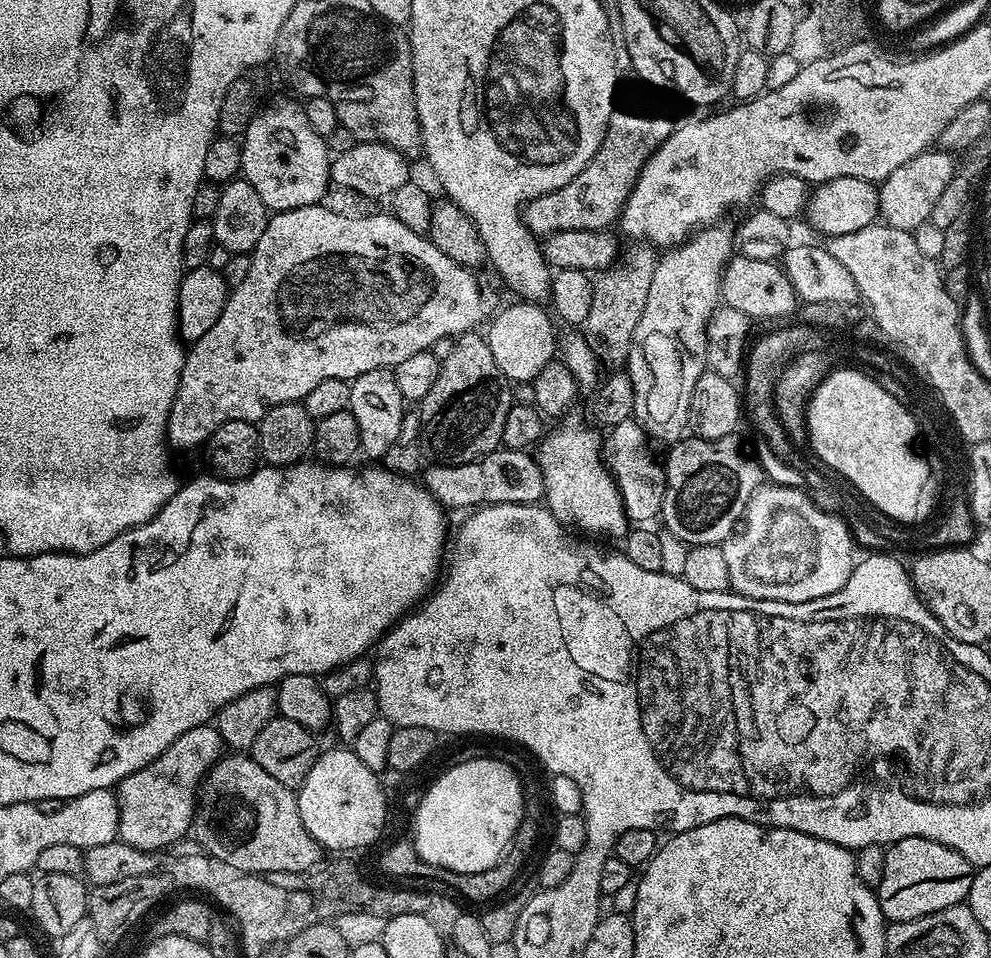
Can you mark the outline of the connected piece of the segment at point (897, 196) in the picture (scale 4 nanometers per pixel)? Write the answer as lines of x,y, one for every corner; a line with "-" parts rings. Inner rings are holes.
929,150
910,158
910,162
902,162
894,174
879,181
880,215
879,219
898,230
915,232
918,226
929,223
932,219
934,202
938,202
942,190
957,175
958,168
953,153
943,150

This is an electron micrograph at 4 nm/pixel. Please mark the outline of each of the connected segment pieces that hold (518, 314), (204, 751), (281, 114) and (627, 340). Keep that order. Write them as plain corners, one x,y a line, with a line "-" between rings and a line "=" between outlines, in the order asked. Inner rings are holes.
536,302
516,303
520,304
512,304
491,317
486,339
490,354
494,354
494,362
498,362
498,370
506,374
509,382
522,384
532,382
542,368
554,359
558,352
558,336
556,340
557,325
547,307
=
211,723
199,724
194,726
194,730
186,730
186,734
182,734
182,738
178,738
174,742
170,742
170,746
166,746
166,750
158,758
154,758
154,762
150,762
146,766
142,766
142,770
134,770
134,774
130,774
126,778
122,778
120,783
116,785
114,791
116,793
116,808
120,812
118,814
118,826
120,827
118,836
124,843
134,846
143,852
150,852
153,854
159,853
159,848
163,846
170,846
175,840
185,839
189,835
192,826
192,814
194,811
194,793
199,789
200,781
208,774
209,768
220,759
222,753
225,751
226,745
220,739
220,732
=
299,103
261,107
244,131
240,153
243,179
258,190
258,198
273,213
319,204
330,189
330,149
325,137
310,130
=
640,242
632,246
625,256
623,253
619,263
601,271
593,279
594,298
590,314
586,314
586,322
582,326
582,335
597,361
603,367
605,364
608,370
619,369
627,361
634,330
638,330
638,318
642,318
642,310
646,310
646,294
650,294
657,259
657,249
647,242

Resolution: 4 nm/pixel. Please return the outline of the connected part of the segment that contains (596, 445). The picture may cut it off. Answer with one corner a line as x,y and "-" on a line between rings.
564,424
557,432
549,431
540,441
538,461
544,479
542,500
548,511
563,524
574,524
594,534
612,534
620,538
628,530
624,503
612,473
602,462
601,433
592,428
584,424

